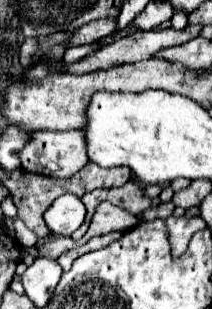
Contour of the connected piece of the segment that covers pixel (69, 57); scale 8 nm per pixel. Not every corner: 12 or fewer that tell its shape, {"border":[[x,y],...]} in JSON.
{"border":[[99,43],[71,47],[65,52],[66,66],[99,49]]}

